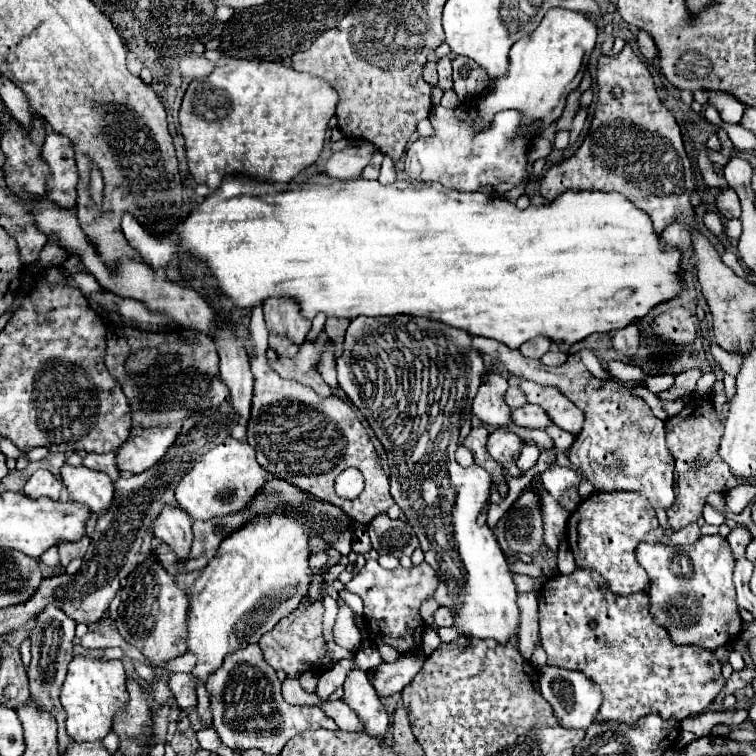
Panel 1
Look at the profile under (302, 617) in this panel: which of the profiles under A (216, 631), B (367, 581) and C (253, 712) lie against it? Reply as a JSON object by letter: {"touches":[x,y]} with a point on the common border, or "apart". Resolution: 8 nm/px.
{"A":{"touches":[279,620]},"B":"apart","C":{"touches":[265,659]}}

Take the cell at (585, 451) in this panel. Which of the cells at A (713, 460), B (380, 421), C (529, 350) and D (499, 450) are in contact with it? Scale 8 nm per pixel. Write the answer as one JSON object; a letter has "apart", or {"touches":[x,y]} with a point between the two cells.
{"A":{"touches":[673,461]},"B":{"touches":[474,347]},"C":{"touches":[527,357]},"D":"apart"}

